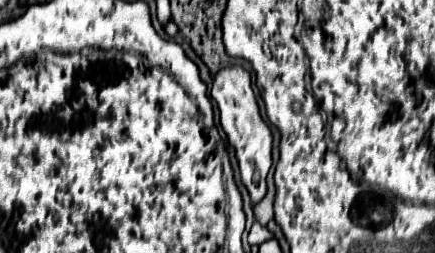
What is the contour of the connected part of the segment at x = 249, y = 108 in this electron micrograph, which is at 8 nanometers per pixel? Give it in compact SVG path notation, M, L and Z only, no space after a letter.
M227 67L221 69L215 75L213 81L213 89L211 89L211 97L217 101L219 105L219 113L221 113L221 127L227 133L229 143L235 147L237 151L237 161L239 161L239 171L241 171L241 181L247 187L251 201L257 203L265 197L267 193L267 173L271 169L271 129L269 125L261 119L259 115L259 107L251 89L251 77L245 69L241 67Z

